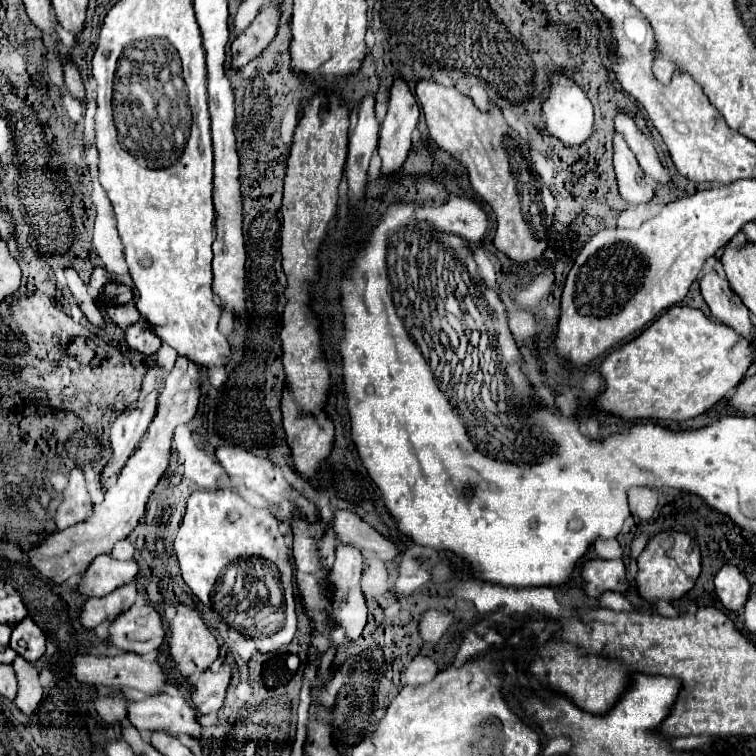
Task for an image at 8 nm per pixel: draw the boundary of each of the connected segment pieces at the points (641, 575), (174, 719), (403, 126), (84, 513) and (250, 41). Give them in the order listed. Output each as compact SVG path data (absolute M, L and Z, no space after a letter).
M661 533L655 535L637 559L637 593L647 603L655 605L659 601L681 599L693 585L701 571L699 551L691 549L691 539L685 533Z
M161 693L143 701L129 701L127 719L139 731L169 731L201 739L203 727L197 721L195 709L181 695Z
M397 81L391 89L391 101L385 123L379 133L379 157L381 173L385 177L399 171L411 149L411 135L417 127L419 105L403 81Z
M79 467L71 469L69 473L69 485L65 489L65 499L57 509L55 521L57 521L57 529L67 529L75 523L81 523L89 517L93 505L91 505L91 497L87 491L87 481L83 477L83 471Z
M277 3L269 9L261 9L255 21L231 43L231 69L245 67L251 59L255 59L275 37L279 21Z

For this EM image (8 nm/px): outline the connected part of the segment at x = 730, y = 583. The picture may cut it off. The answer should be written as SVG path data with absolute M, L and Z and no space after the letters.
M725 565L715 577L715 595L729 613L737 613L745 605L749 589L745 573L733 565Z

